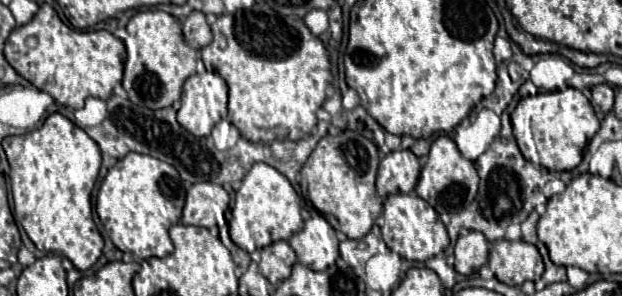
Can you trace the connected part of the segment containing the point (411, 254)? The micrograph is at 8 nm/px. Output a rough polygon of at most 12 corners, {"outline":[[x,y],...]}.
{"outline":[[418,195],[384,199],[384,243],[408,261],[442,253],[448,233]]}

